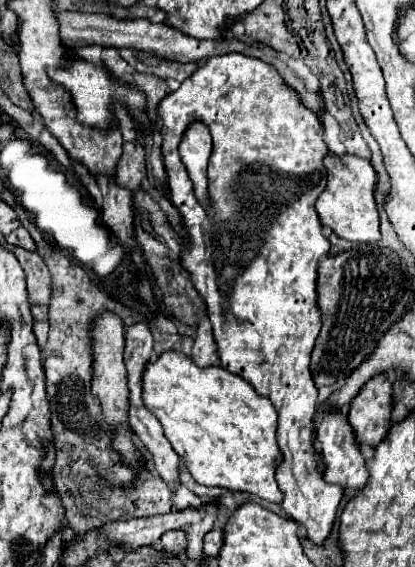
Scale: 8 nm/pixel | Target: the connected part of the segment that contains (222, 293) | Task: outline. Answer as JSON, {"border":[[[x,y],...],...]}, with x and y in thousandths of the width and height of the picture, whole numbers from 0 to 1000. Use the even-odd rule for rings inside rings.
{"border":[[[583,93],[506,101],[429,160],[390,175],[381,196],[395,213],[390,266],[410,351],[434,372],[443,407],[458,418],[458,429],[439,446],[439,467],[458,478],[467,506],[496,531],[530,644],[554,658],[588,665],[665,718],[665,774],[680,799],[680,817],[665,824],[665,848],[684,873],[680,898],[737,933],[757,958],[776,958],[805,926],[805,908],[824,880],[824,862],[814,855],[790,855],[776,845],[776,806],[757,785],[752,746],[766,714],[766,686],[747,661],[747,623],[776,577],[761,541],[761,478],[766,464],[795,443],[795,429],[776,414],[776,393],[757,369],[766,344],[786,330],[786,298],[776,284],[795,273],[795,263],[781,252],[776,213],[757,196],[733,189],[723,168],[680,139],[665,118]],[[467,210],[487,210],[511,235],[516,263],[501,291],[501,316],[520,376],[516,386],[506,386],[472,354],[463,319],[429,277],[434,242]]]}

